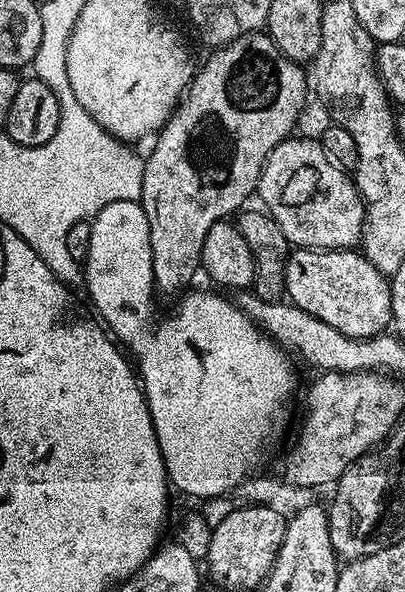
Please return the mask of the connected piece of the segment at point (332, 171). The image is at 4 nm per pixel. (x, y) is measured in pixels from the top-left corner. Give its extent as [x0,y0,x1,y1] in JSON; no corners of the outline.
[256,137,366,251]

